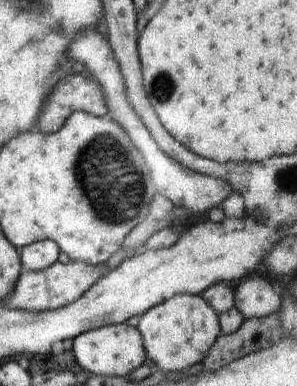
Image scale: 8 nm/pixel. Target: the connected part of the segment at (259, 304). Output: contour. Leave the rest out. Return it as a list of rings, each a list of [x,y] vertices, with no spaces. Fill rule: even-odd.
[[[253,272],[239,286],[234,287],[235,308],[244,319],[261,319],[280,310],[280,295],[273,290],[265,273]]]

